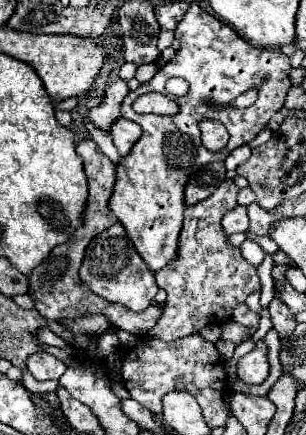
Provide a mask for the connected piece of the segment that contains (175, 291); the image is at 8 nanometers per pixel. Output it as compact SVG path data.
M225 179L211 197L185 209L177 259L155 273L157 285L167 291L167 301L161 319L149 335L173 341L177 337L199 333L207 325L221 325L221 321L233 319L233 309L245 303L251 293L261 291L257 265L251 265L239 249L227 245L227 235L221 227L223 215L237 207L237 193L239 187L231 179Z

